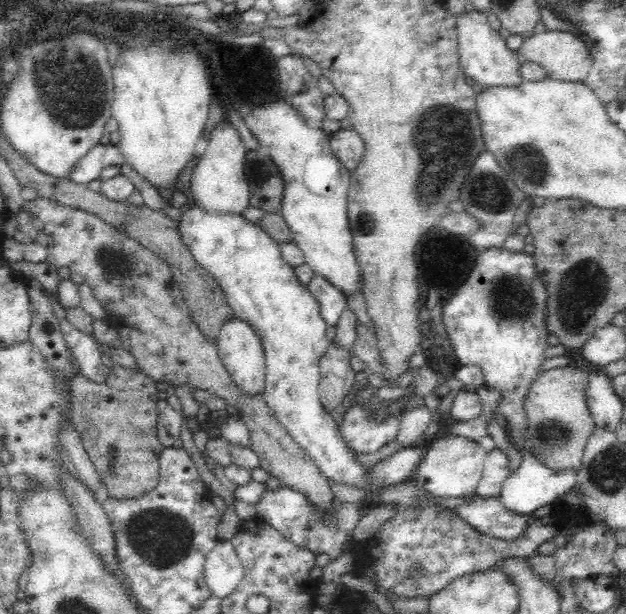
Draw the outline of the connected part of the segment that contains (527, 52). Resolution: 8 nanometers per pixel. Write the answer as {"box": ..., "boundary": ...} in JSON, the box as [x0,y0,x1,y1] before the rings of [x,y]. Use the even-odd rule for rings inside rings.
{"box":[518,31,593,83],"boundary":[[[541,31],[533,36],[524,38],[518,49],[518,59],[540,64],[553,80],[581,83],[590,73],[593,64],[593,55],[584,41],[577,35],[565,31]]]}

